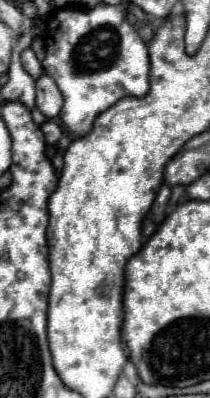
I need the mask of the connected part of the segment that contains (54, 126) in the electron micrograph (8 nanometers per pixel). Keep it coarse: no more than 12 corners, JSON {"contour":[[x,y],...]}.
{"contour":[[55,120],[41,126],[47,144],[57,144],[61,126]]}

